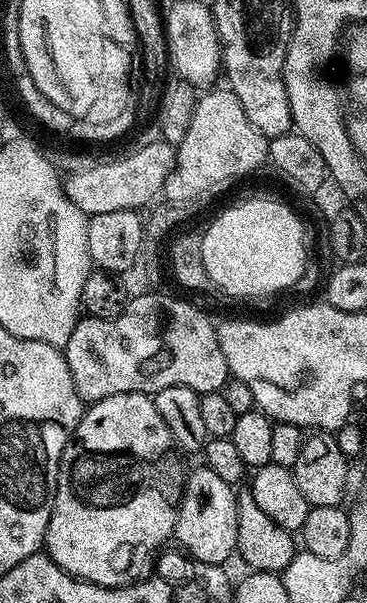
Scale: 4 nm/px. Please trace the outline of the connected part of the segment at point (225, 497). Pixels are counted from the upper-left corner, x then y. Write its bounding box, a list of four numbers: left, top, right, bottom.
[176,467,238,566]

